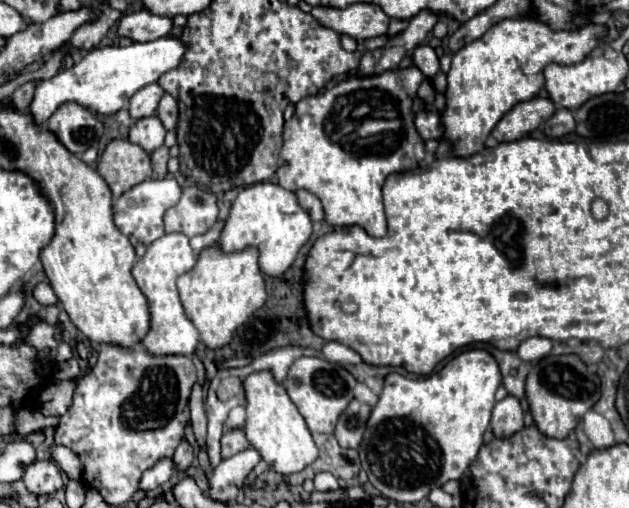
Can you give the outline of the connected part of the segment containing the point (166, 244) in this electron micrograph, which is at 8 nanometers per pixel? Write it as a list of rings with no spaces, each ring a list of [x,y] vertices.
[[[172,232],[164,234],[160,240],[152,242],[146,248],[146,254],[138,260],[138,264],[132,270],[134,280],[138,282],[140,290],[146,294],[148,304],[150,304],[150,332],[144,336],[142,344],[150,354],[156,356],[166,356],[166,354],[182,354],[182,356],[192,356],[196,350],[196,344],[200,340],[198,330],[194,324],[186,318],[182,302],[178,298],[178,288],[176,288],[176,278],[182,276],[184,272],[192,270],[196,264],[196,256],[190,248],[190,242],[184,234]]]

